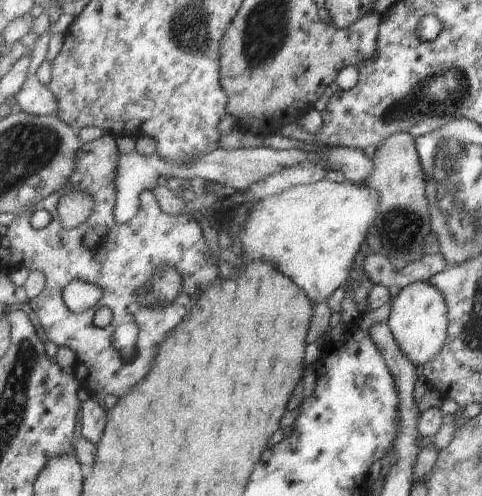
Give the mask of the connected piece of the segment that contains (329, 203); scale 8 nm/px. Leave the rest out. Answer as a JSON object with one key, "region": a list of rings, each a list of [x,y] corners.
{"region":[[[321,180],[313,184],[293,186],[277,196],[267,196],[261,202],[253,202],[249,208],[249,220],[245,224],[245,232],[238,232],[233,237],[233,246],[241,246],[245,250],[245,258],[255,260],[269,260],[277,262],[281,272],[291,276],[295,284],[299,285],[316,304],[327,302],[327,299],[337,288],[345,286],[351,268],[355,266],[355,258],[361,246],[367,240],[369,230],[376,226],[375,220],[379,216],[381,196],[375,189],[360,183],[336,183],[330,180]]]}

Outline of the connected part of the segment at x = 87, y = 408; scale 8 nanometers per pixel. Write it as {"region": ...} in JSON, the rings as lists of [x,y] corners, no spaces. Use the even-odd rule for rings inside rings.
{"region":[[[88,398],[83,401],[80,416],[80,434],[89,442],[98,445],[107,426],[109,411],[98,398]]]}

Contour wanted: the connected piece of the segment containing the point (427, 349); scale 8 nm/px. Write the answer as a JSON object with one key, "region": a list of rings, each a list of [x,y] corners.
{"region":[[[419,281],[401,289],[392,300],[389,318],[387,320],[401,350],[406,358],[413,360],[415,366],[425,366],[439,356],[446,346],[450,318],[447,316],[446,297],[441,290],[428,281]]]}

